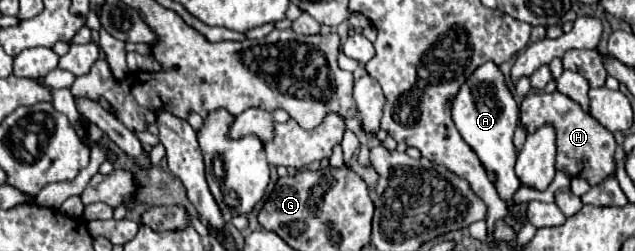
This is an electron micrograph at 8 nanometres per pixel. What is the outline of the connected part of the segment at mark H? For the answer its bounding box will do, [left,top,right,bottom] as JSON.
[521,93,617,187]

